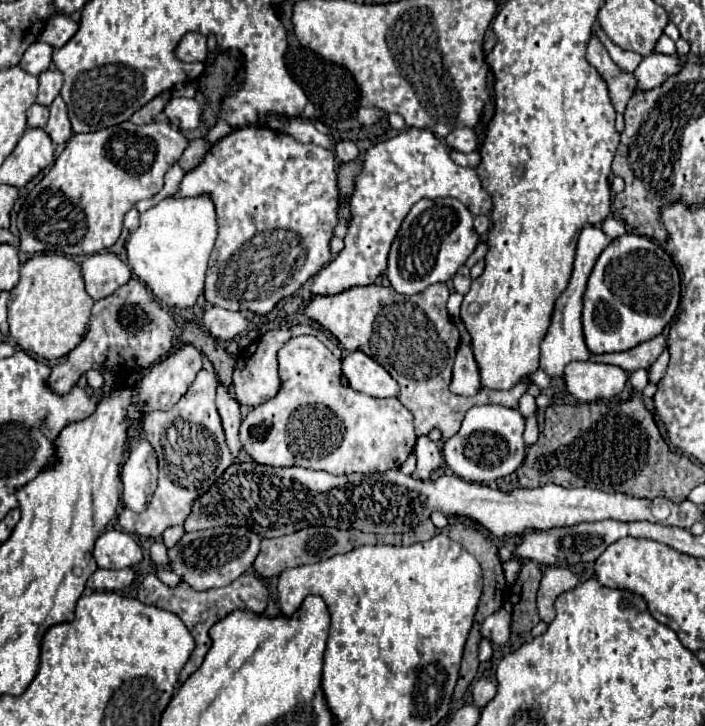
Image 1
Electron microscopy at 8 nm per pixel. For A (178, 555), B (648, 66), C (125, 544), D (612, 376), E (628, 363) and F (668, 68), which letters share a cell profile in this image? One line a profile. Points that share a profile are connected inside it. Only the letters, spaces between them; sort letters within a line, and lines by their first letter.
A
B F
C
D
E

